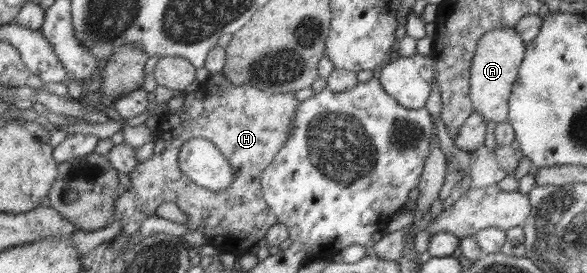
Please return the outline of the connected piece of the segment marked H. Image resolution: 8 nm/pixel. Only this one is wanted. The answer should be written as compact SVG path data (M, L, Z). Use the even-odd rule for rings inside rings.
M223 72L211 74L199 87L190 93L184 95L184 104L180 110L175 113L166 111L159 117L159 124L154 133L156 139L164 140L166 147L159 154L154 154L150 160L140 163L136 171L129 174L129 189L121 189L122 193L117 199L115 214L112 216L111 223L118 219L121 221L141 221L156 213L156 209L172 201L177 207L188 215L187 226L190 232L200 232L204 235L206 243L214 246L222 255L226 256L232 253L240 253L242 245L246 245L246 254L250 247L257 245L260 239L265 239L269 229L279 223L279 218L272 211L271 205L265 200L262 177L264 171L275 161L275 157L284 144L291 137L292 126L295 125L294 117L296 110L299 109L299 102L294 99L293 93L270 93L263 89L258 89L253 85L236 85L231 82ZM194 138L203 138L212 141L226 159L232 163L232 170L236 174L236 183L228 189L222 191L212 191L207 187L202 187L192 182L180 168L178 162L180 151L186 141Z

